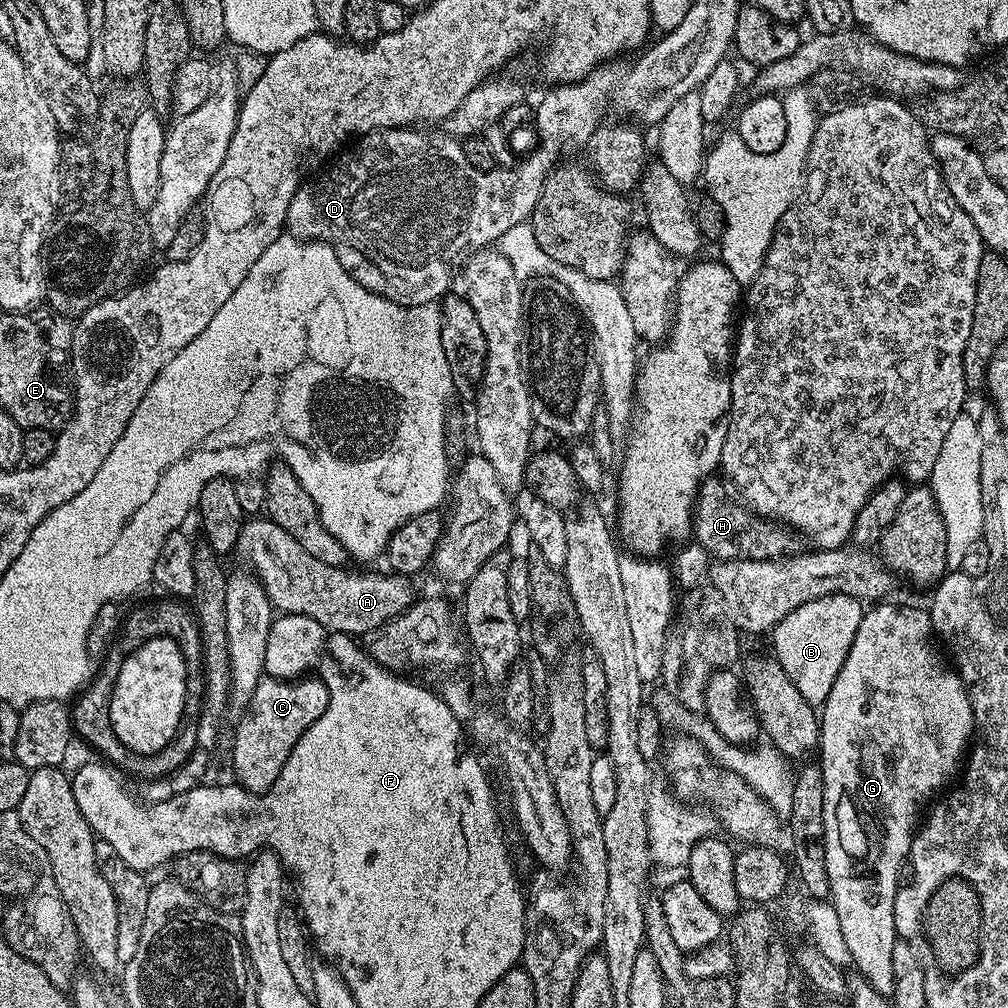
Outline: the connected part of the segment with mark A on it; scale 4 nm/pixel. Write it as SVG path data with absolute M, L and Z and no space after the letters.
M262 516L245 521L235 551L251 565L248 566L260 579L273 609L282 614L313 617L329 631L346 633L353 638L366 636L386 621L403 615L416 598L409 577L393 572L360 575L344 568L327 566L326 562L307 553L282 526Z

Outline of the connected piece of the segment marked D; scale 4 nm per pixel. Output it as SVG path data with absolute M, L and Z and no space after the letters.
M601 66L593 70L593 72L587 72L582 79L575 80L572 84L557 84L549 87L547 89L549 92L537 102L536 108L534 104L534 120L536 116L536 128L540 131L540 145L538 145L520 165L517 163L512 167L497 166L485 172L482 170L474 170L474 166L470 166L466 154L462 154L460 140L455 136L449 136L448 133L443 130L424 132L428 130L417 130L415 127L405 126L403 128L381 128L378 132L365 132L355 143L345 147L343 151L319 173L321 176L318 177L317 180L308 178L301 184L288 207L288 219L286 221L287 235L292 236L296 240L311 240L313 242L329 244L334 250L334 254L338 254L338 262L342 262L344 269L346 269L359 284L366 286L366 290L378 294L382 300L389 300L395 304L400 304L403 308L417 308L423 304L436 304L441 298L449 295L451 288L448 287L451 286L452 279L454 279L459 272L461 275L462 269L467 265L468 261L472 259L473 254L495 245L497 241L499 241L500 236L506 234L506 230L510 230L510 226L523 224L531 217L534 206L542 194L542 186L546 182L549 172L557 167L558 161L561 159L561 157L559 158L560 147L562 147L563 144L569 144L572 148L583 149L590 142L590 134L594 134L594 130L600 127L602 121L605 119L604 110L606 108L607 110L609 109L610 101L613 99L613 92L616 90L617 81L618 72L616 74L612 66Z

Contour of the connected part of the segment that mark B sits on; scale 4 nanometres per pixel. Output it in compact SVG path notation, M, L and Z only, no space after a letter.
M834 594L806 602L806 606L798 606L798 610L790 610L790 614L772 629L774 658L782 670L786 670L790 682L798 686L806 702L815 705L830 694L830 686L834 686L834 678L838 678L838 670L842 670L842 662L846 662L846 654L850 654L850 644L854 642L854 634L858 634L865 611L861 601L846 594Z

